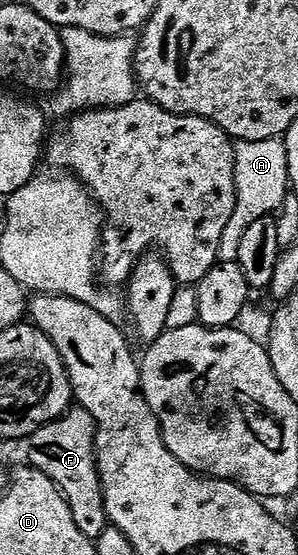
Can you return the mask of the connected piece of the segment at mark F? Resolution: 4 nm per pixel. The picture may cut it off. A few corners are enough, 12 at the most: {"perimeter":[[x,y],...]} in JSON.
{"perimeter":[[72,407],[27,449],[81,535],[109,527],[95,420]]}

